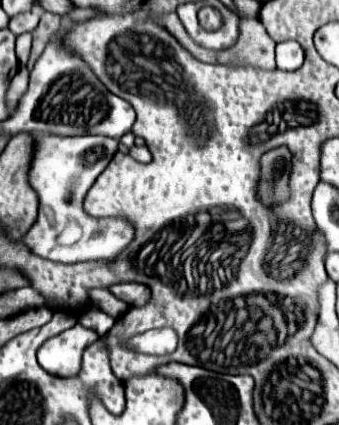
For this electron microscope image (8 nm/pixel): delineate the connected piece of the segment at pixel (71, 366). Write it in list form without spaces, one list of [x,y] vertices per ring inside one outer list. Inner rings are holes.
[[[77,323],[71,329],[47,339],[37,351],[37,361],[51,375],[73,377],[79,373],[83,349],[97,339],[99,335],[95,331]]]

